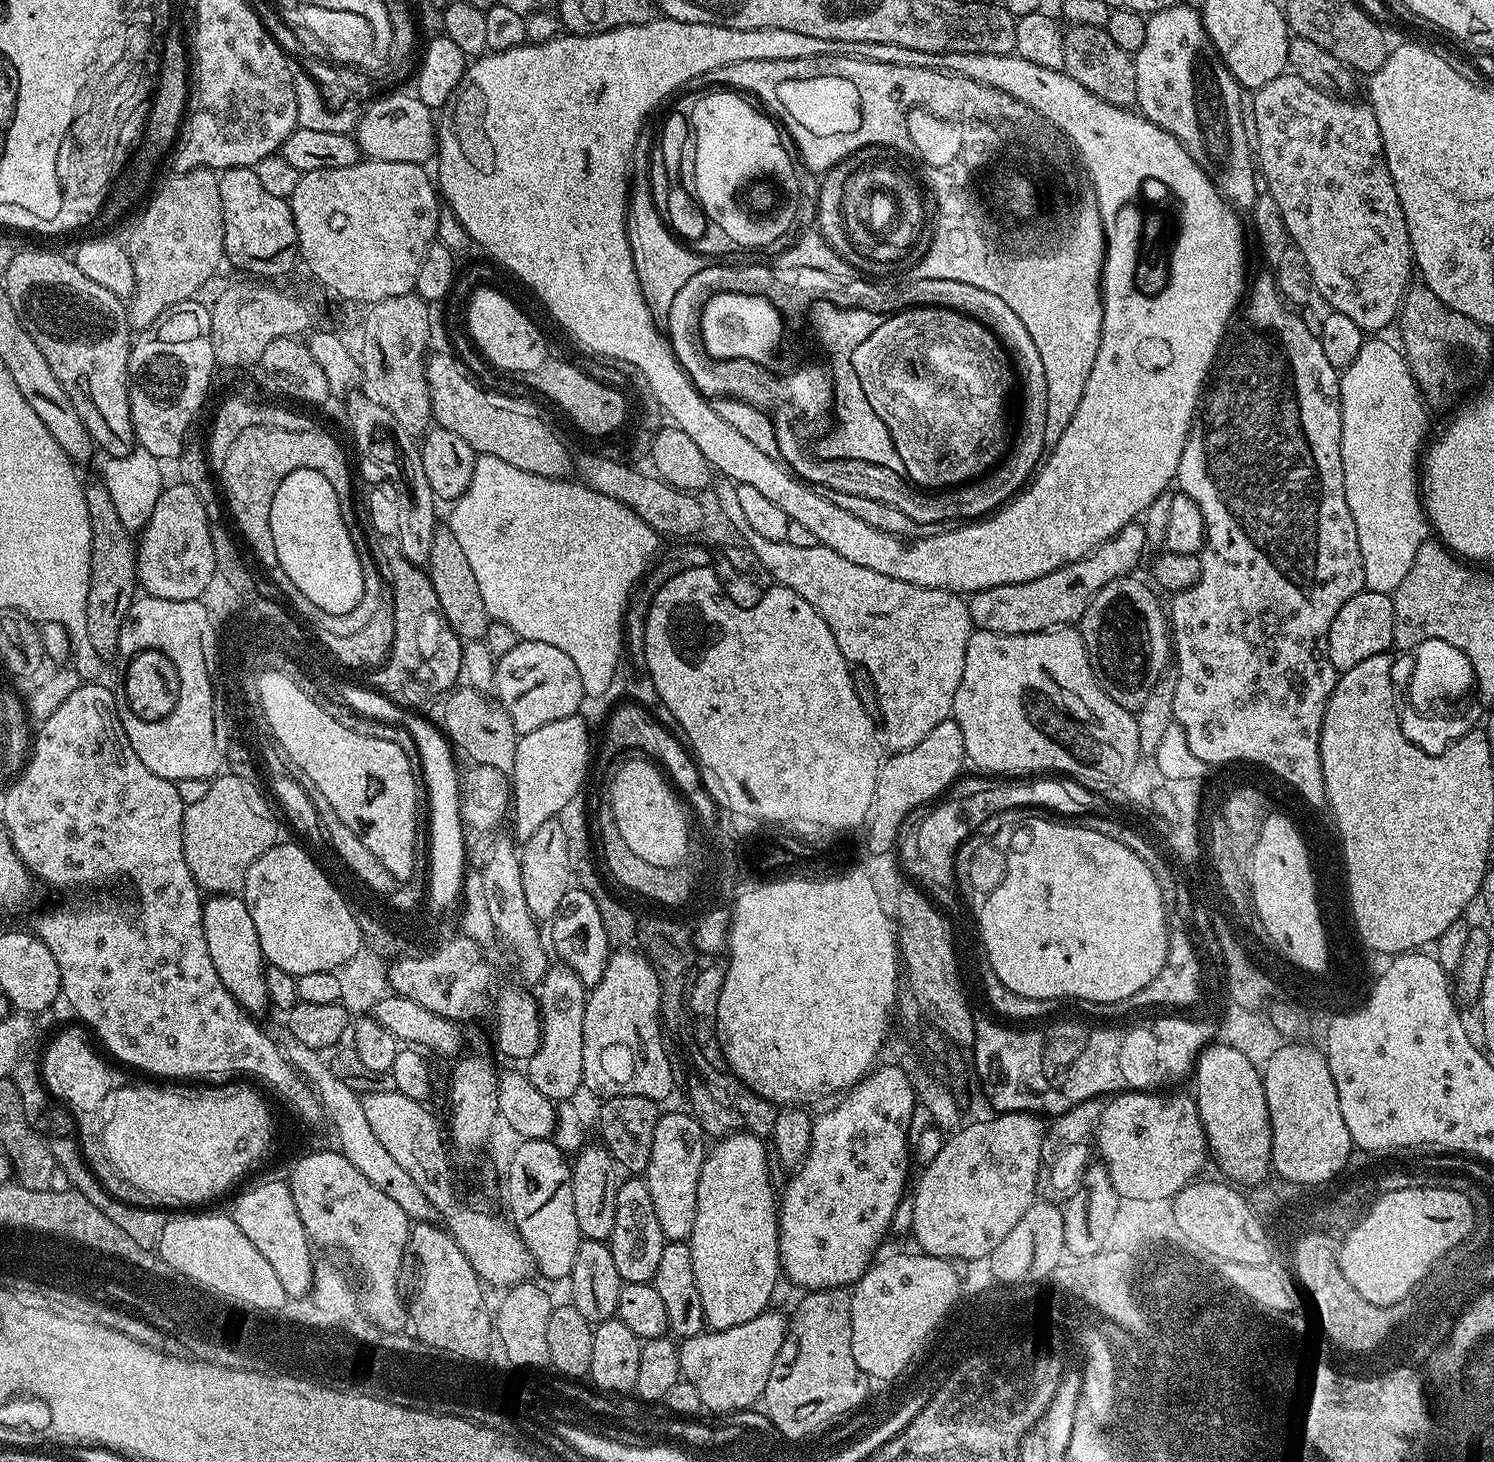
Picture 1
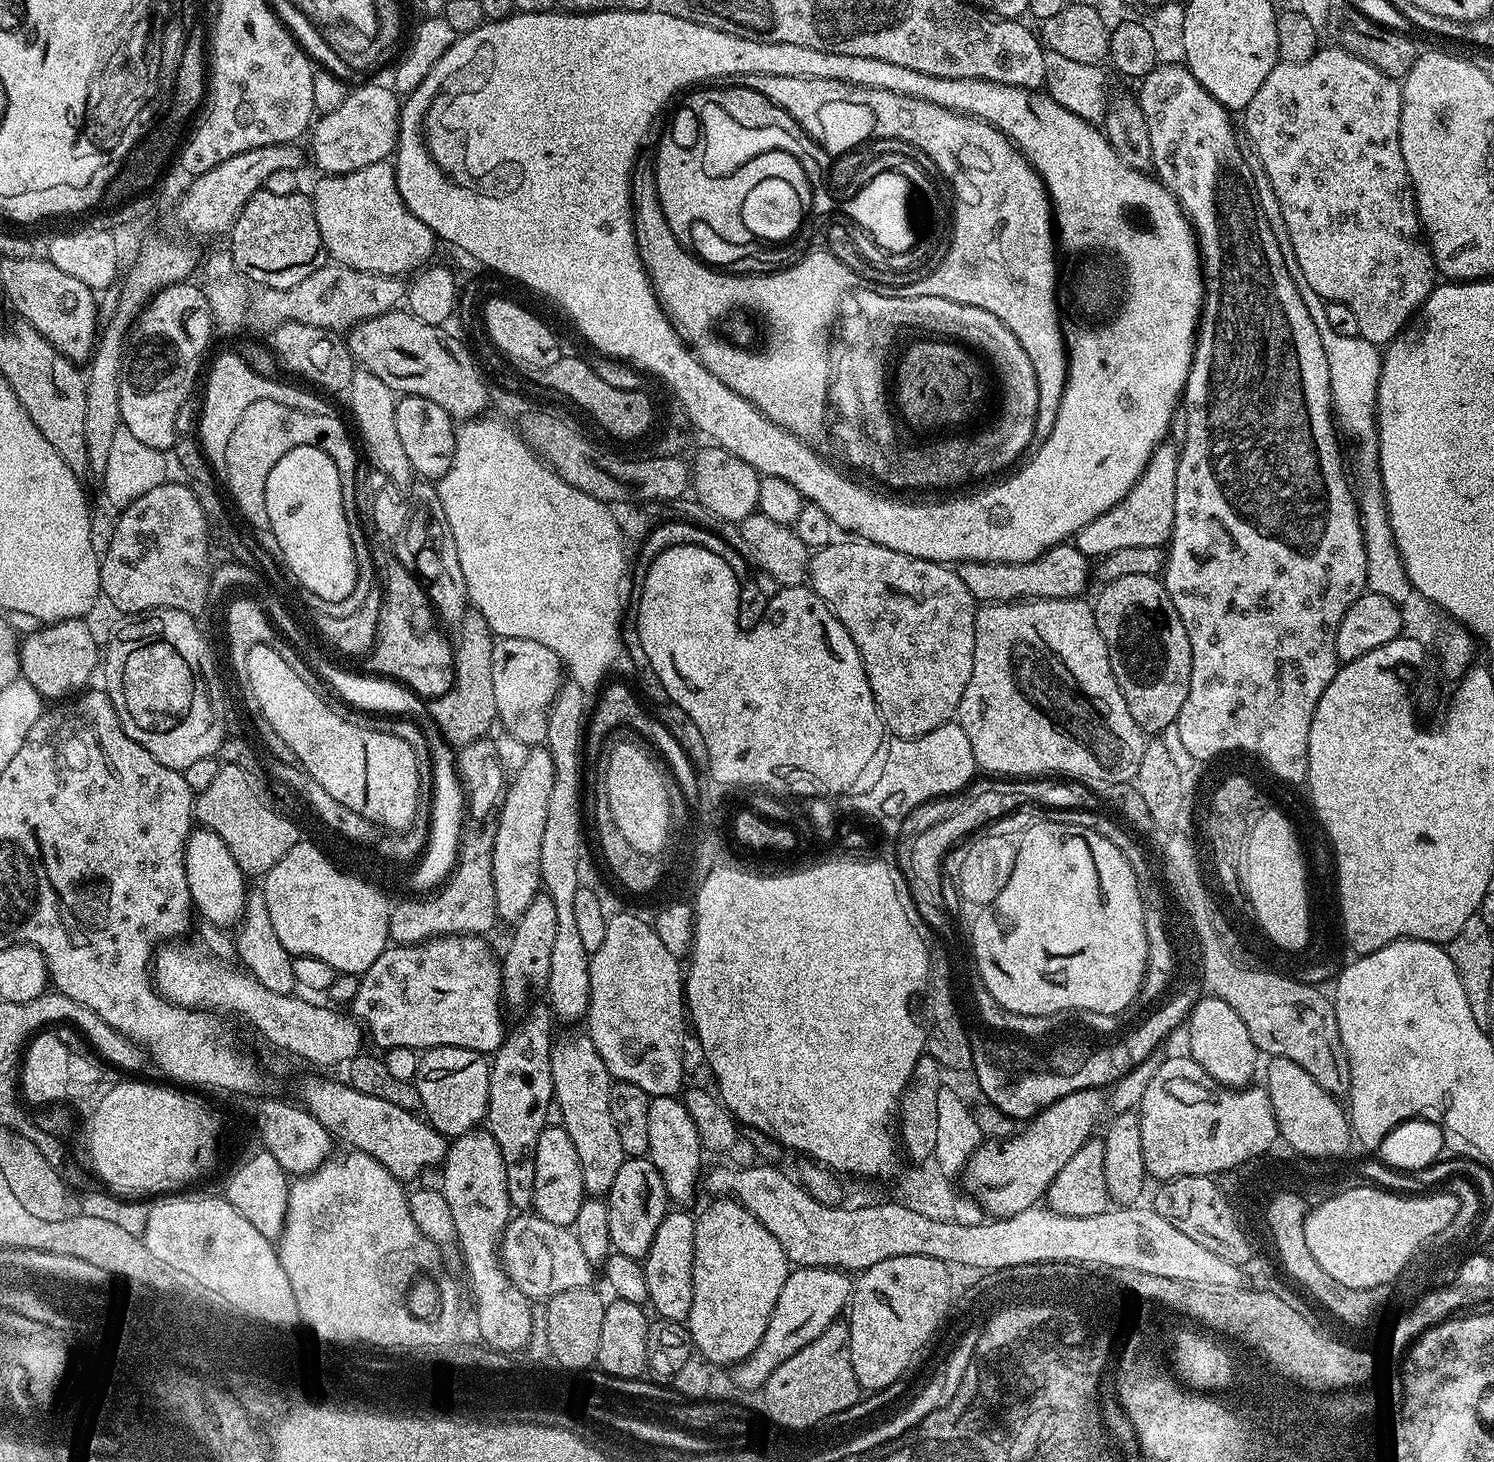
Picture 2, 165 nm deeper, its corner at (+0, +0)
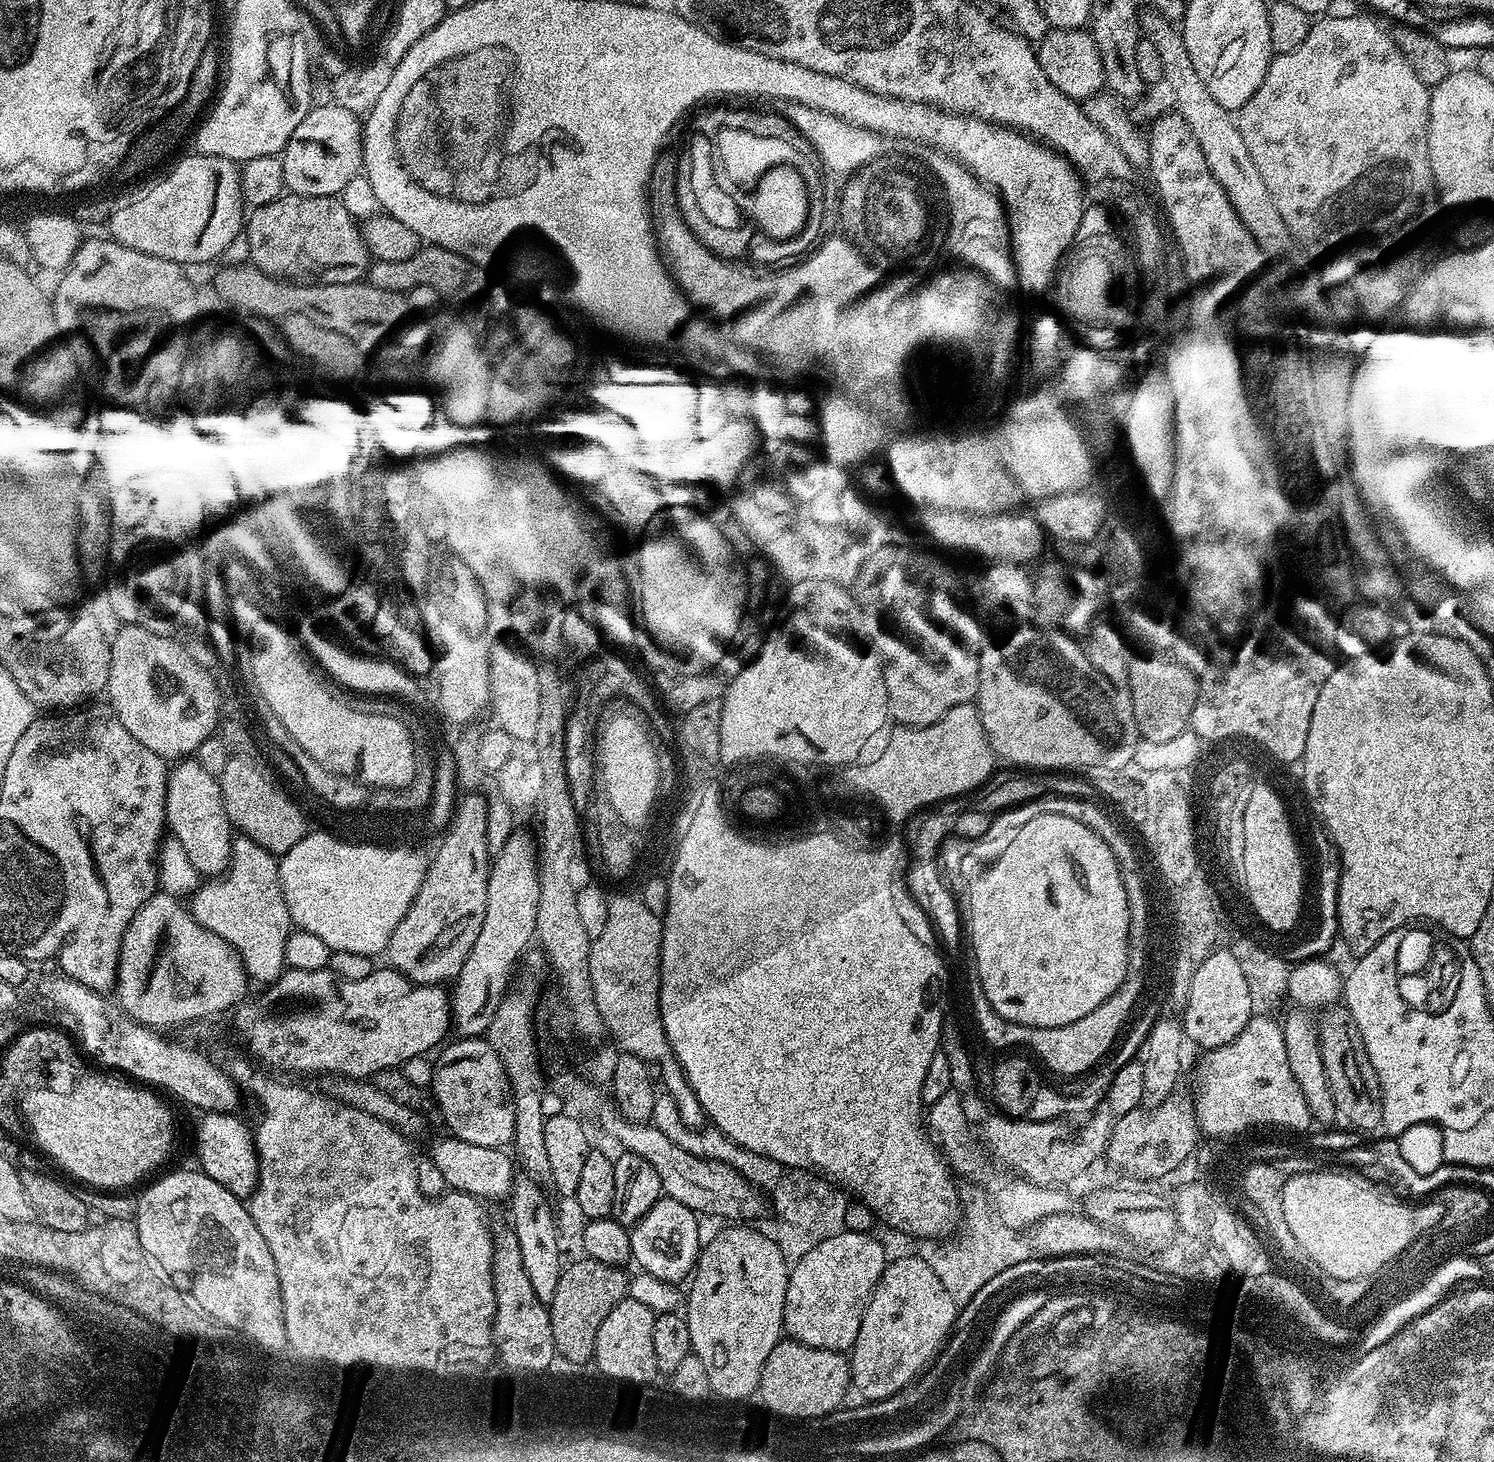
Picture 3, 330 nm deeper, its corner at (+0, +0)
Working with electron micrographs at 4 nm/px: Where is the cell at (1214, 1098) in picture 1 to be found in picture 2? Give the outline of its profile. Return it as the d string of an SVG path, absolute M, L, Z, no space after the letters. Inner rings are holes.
M1205 996L1197 999L1192 1014L1186 1021L1188 1028L1188 1048L1191 1059L1196 1061L1197 1068L1211 1076L1215 1083L1240 1090L1252 1080L1256 1072L1258 1053L1242 1018L1226 1002L1216 996Z

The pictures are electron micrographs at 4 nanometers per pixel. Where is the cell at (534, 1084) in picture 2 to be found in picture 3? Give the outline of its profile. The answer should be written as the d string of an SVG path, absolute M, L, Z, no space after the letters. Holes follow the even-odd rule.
M520 1174L512 1183L512 1195L506 1201L512 1215L510 1231L518 1238L518 1250L522 1250L522 1266L534 1292L545 1305L552 1303L554 1290L562 1271L560 1264L560 1236L556 1233L556 1216L548 1206L548 1196L543 1187L534 1183L529 1176Z

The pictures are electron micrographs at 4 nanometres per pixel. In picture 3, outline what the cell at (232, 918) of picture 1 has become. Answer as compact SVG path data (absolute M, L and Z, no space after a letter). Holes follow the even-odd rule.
M194 758L179 761L168 773L164 819L167 831L182 842L194 870L198 870L201 877L215 878L228 871L234 829L226 814L220 782L217 777L206 774Z

